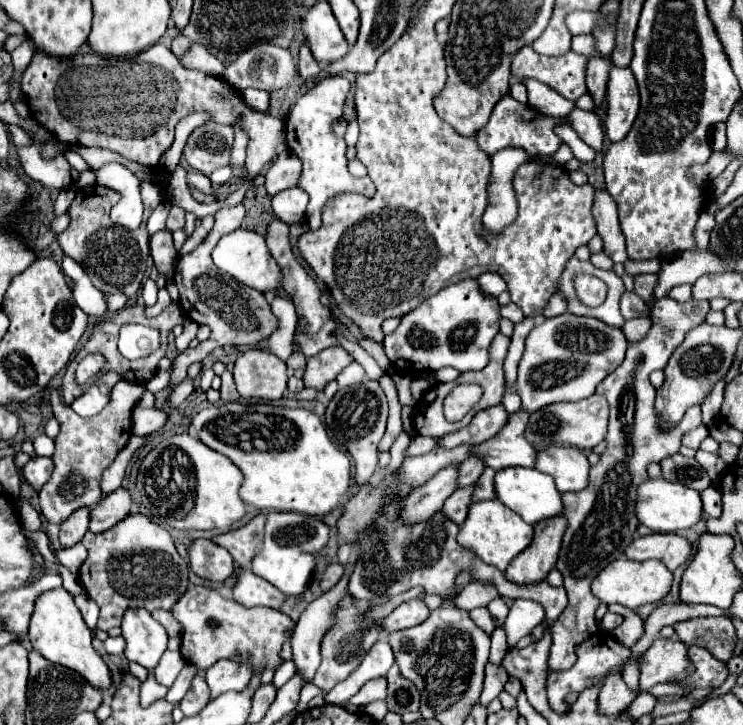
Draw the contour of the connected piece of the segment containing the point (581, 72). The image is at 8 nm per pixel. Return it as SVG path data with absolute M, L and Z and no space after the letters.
M523 46L513 58L513 76L539 80L571 102L577 102L585 92L585 64L587 58L567 52L563 58L547 58Z

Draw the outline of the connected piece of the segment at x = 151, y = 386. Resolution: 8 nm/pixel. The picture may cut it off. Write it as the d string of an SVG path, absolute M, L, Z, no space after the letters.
M157 372L155 378L151 378L151 382L147 382L147 390L157 394L159 390L163 390L167 386L167 382L169 382L169 372Z

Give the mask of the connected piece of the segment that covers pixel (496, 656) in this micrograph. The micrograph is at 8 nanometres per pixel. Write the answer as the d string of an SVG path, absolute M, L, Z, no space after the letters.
M495 628L495 632L491 634L491 656L489 660L493 664L501 664L503 656L505 656L507 644L505 644L505 630L503 628Z

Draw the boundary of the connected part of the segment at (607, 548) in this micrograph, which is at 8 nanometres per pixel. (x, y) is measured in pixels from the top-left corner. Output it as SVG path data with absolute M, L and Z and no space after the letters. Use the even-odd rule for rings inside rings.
M665 300L655 302L651 310L653 326L651 330L637 342L631 342L627 348L627 356L617 370L613 370L599 386L597 392L603 394L609 402L609 432L607 432L607 450L601 454L597 466L591 468L587 488L579 492L563 494L563 514L569 522L567 532L563 536L561 554L557 560L557 570L565 578L565 590L569 596L569 606L551 626L553 646L549 654L551 670L565 670L575 664L573 648L593 636L597 632L595 610L599 608L599 598L595 598L589 590L591 580L615 558L623 554L629 546L639 520L635 518L635 490L639 482L647 480L647 466L651 462L661 462L667 456L673 456L681 448L681 438L685 432L697 428L701 424L701 408L691 406L683 420L671 428L659 428L659 418L655 412L655 388L649 382L649 374L653 370L665 368L673 350L683 342L685 334L695 326L705 322L705 314L709 312L709 302L691 300L691 302L675 302ZM561 620L575 620L577 638L563 626Z

